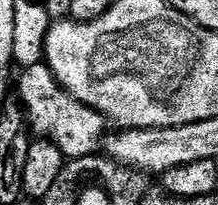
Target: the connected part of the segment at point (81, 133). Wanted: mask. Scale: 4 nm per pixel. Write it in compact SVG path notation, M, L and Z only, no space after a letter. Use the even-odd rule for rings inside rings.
M41 65L22 70L19 91L38 127L43 131L55 130L55 143L73 160L89 157L102 148L107 136L107 118L99 110L83 104L63 88Z

